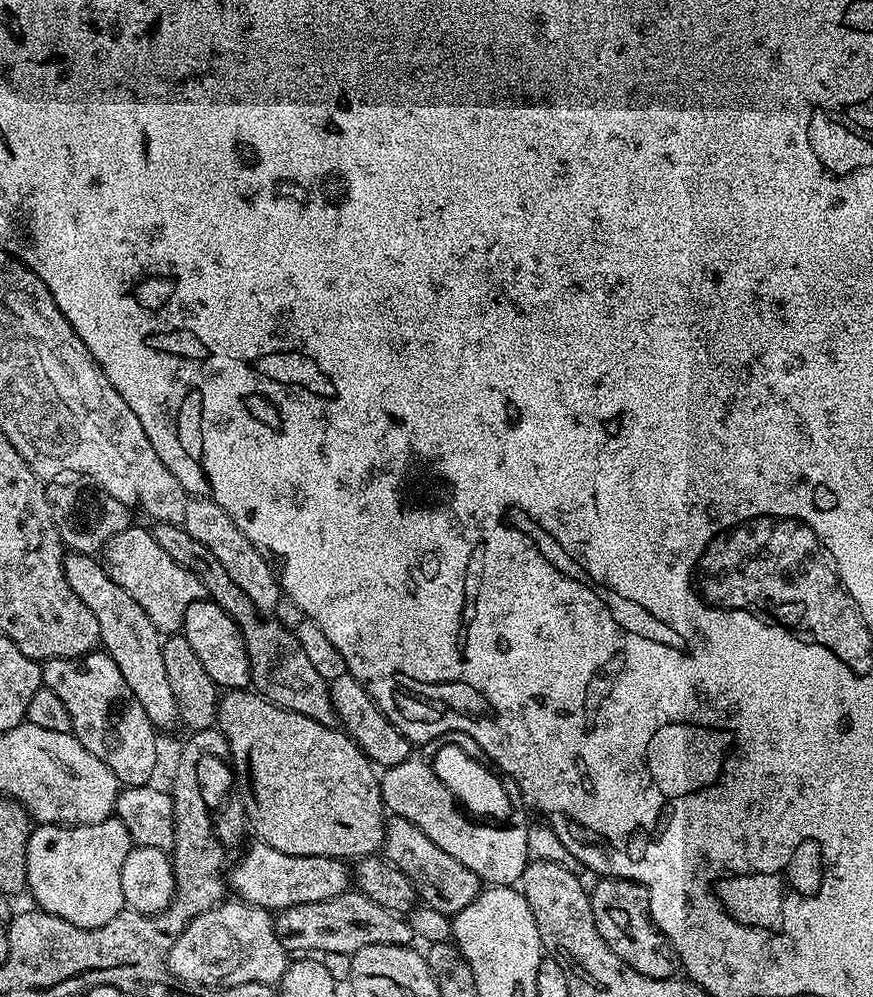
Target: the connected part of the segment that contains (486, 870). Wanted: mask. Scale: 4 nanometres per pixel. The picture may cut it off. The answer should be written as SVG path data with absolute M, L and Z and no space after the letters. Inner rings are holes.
M409 758L406 762L398 762L398 766L383 769L379 782L385 809L392 816L414 822L414 826L418 826L438 850L446 850L450 858L458 858L458 862L462 862L462 866L485 885L515 885L529 861L526 844L529 825L477 822L469 818L458 807L455 796L435 776L431 763L427 759L416 759Z

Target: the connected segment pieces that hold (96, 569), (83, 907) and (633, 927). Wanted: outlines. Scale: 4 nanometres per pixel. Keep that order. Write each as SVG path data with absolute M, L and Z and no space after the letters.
M65 551L64 573L70 590L86 602L90 614L98 618L100 627L100 642L103 651L122 670L122 678L126 678L126 686L130 686L130 694L138 698L138 706L146 710L157 729L164 730L167 724L175 725L176 707L174 694L170 694L170 678L166 678L166 666L162 663L162 633L146 618L146 610L118 586L106 574L103 563L95 555L87 552Z
M115 818L100 821L97 824L36 824L29 835L25 854L25 878L27 895L36 899L35 907L49 912L58 918L66 918L79 928L97 928L106 926L110 918L125 911L122 894L122 862L126 854L134 847L126 826Z
M617 876L600 878L590 894L594 926L602 942L606 942L606 946L626 962L626 966L638 970L638 974L646 978L673 979L680 968L680 958L672 943L652 923L645 905L636 901L636 892L638 886L632 880L620 880Z

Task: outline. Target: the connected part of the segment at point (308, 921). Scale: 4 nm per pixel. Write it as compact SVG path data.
M349 890L326 902L299 904L285 908L275 917L276 934L280 944L292 954L323 954L340 951L354 953L375 944L411 945L414 940L412 925L397 913L378 906L358 890Z

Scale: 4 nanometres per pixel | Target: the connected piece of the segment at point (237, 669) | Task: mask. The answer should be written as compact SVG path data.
M207 598L190 602L186 610L182 635L186 642L190 642L190 650L194 650L198 662L202 662L202 670L210 674L217 689L244 690L251 685L250 658L246 654L240 627L230 614L226 614L226 610L222 610L222 606Z

